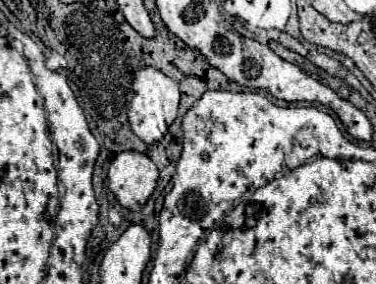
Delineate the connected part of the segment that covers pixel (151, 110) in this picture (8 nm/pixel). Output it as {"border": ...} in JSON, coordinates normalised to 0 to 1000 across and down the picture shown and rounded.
{"border":[[[375,239],[370,254],[359,254],[354,275],[354,352],[340,387],[340,430],[348,437],[348,458],[386,500],[386,507],[407,507],[423,500],[444,451],[460,437],[460,423],[471,415],[471,380],[476,380],[476,303],[465,296],[465,282],[455,282],[449,268],[439,268],[428,246],[418,239]]]}

